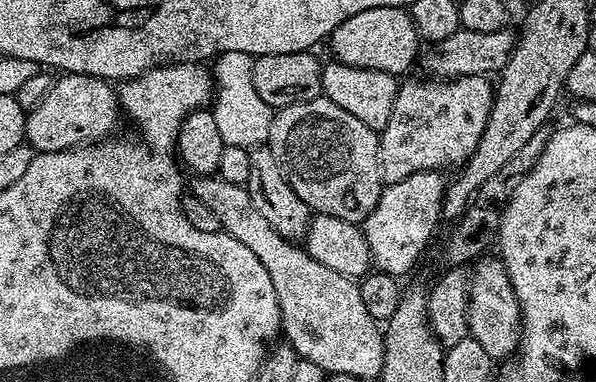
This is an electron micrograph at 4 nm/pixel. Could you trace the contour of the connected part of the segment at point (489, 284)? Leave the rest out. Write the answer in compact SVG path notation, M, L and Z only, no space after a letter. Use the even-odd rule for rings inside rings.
M486 253L472 264L467 321L469 335L483 345L493 361L504 361L516 352L521 339L521 310L505 262L496 254Z

